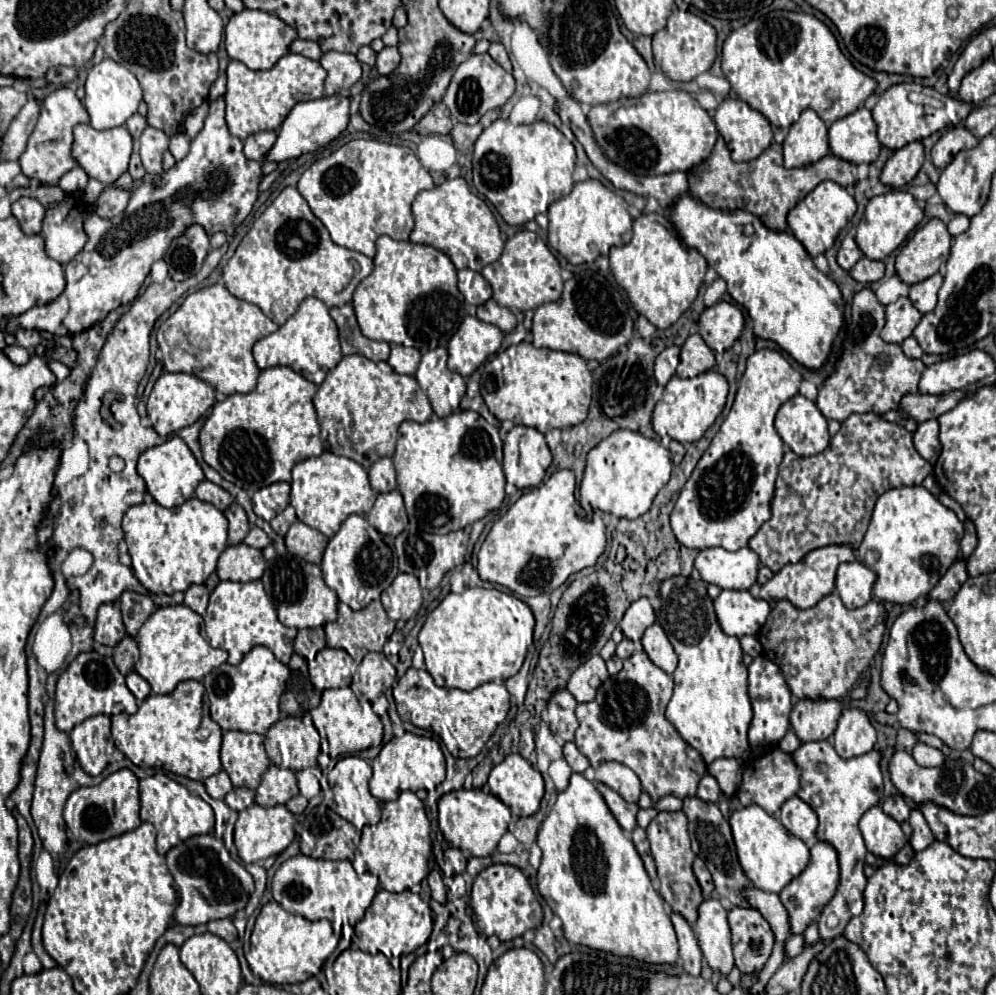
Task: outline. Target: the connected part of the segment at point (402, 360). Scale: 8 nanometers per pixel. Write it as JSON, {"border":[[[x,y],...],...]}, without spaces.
{"border":[[[392,345],[392,353],[388,363],[394,367],[396,373],[404,375],[414,375],[416,365],[420,363],[420,351],[414,347],[404,347],[404,345]]]}

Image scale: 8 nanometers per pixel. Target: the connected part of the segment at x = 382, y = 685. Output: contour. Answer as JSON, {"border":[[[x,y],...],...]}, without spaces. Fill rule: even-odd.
{"border":[[[370,652],[358,665],[350,687],[360,703],[372,707],[374,699],[392,688],[396,677],[395,667],[383,653]]]}

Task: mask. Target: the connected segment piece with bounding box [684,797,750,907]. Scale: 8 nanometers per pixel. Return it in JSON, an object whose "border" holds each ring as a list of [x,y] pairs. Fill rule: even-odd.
{"border":[[[686,797],[684,799],[684,813],[688,817],[688,833],[690,833],[690,839],[692,839],[692,851],[696,851],[696,855],[706,861],[706,865],[708,865],[708,869],[712,873],[712,879],[714,879],[718,895],[720,897],[728,897],[734,905],[748,907],[748,903],[738,893],[740,893],[740,889],[748,887],[750,881],[740,869],[736,851],[734,851],[730,825],[722,817],[718,805],[716,803],[706,803],[706,801],[698,799],[698,797]]]}

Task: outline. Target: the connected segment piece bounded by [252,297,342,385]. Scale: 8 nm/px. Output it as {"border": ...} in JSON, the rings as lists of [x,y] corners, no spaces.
{"border":[[[316,297],[304,299],[300,303],[298,311],[280,329],[276,333],[260,339],[252,351],[254,351],[256,365],[260,369],[286,365],[286,367],[294,369],[296,373],[300,373],[306,381],[312,381],[316,385],[320,385],[324,381],[326,373],[332,367],[336,367],[342,359],[338,327],[334,323],[334,319],[330,317],[326,305]]]}

